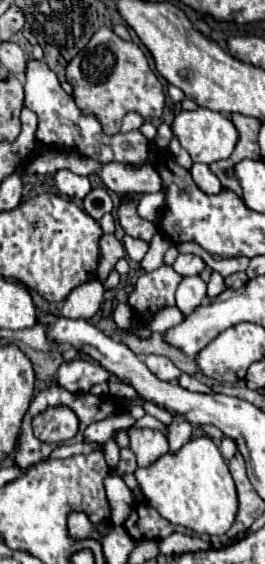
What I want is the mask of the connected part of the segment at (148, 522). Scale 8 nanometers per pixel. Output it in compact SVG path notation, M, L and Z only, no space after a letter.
M135 503L123 527L129 533L129 537L135 541L143 541L143 539L161 541L175 531L183 531L181 525L173 525L167 519L163 519L153 507L149 507L149 503L139 503L139 505Z

